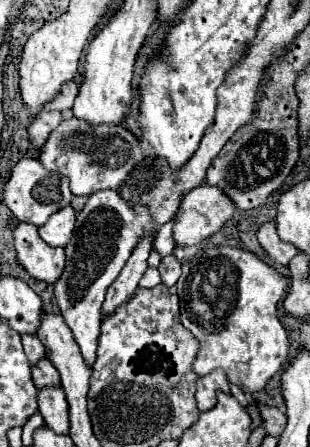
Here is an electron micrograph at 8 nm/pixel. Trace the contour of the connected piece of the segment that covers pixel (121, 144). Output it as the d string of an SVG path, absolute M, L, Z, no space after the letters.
M64 117L62 123L52 129L48 141L42 145L38 161L48 169L48 171L56 171L64 177L70 179L70 191L74 195L90 195L102 189L116 189L120 185L120 181L124 181L124 177L128 177L128 173L136 167L136 163L140 163L144 159L144 153L138 145L138 139L124 127L124 125L88 125L84 119L76 119L76 117Z

